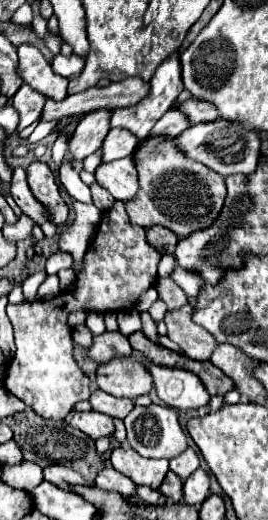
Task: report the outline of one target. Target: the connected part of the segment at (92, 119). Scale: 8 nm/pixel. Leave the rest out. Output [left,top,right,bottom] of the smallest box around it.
[69,109,111,159]

